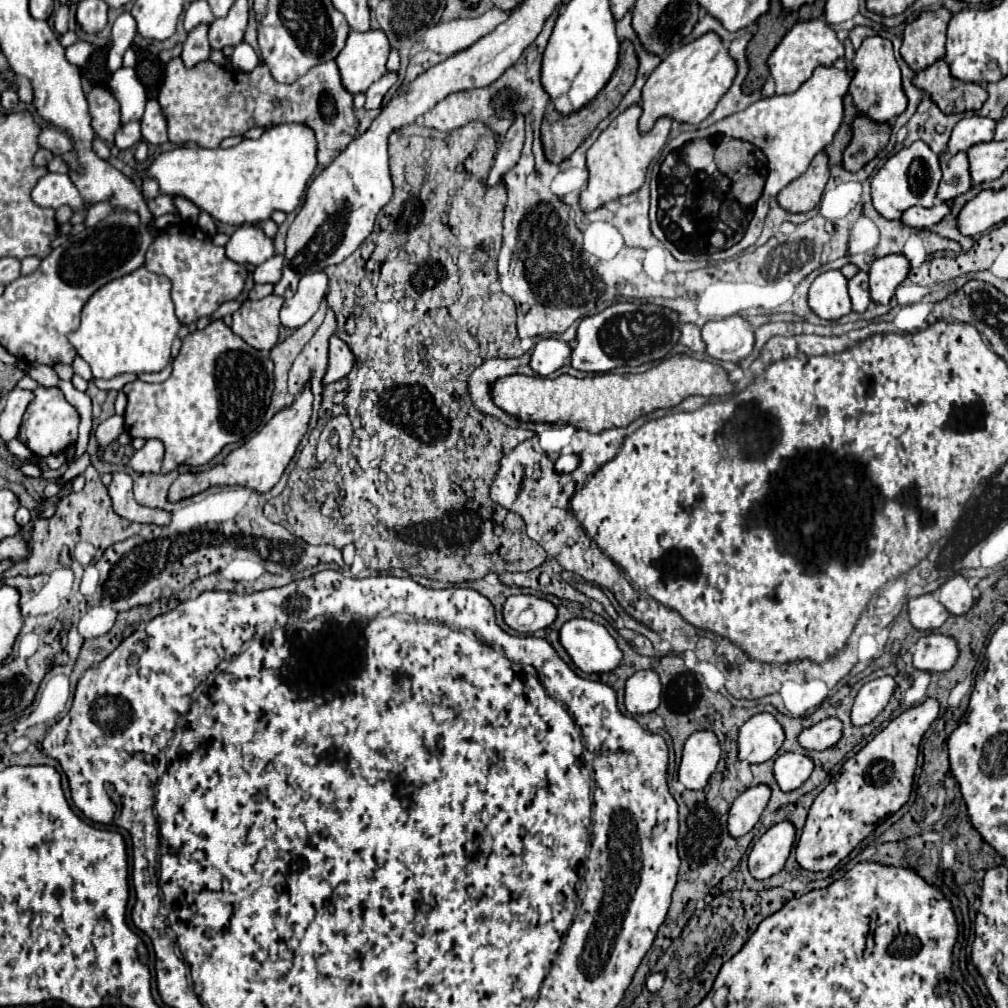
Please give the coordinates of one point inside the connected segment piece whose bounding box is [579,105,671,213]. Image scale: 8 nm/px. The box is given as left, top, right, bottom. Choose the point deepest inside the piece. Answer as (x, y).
(617, 162)

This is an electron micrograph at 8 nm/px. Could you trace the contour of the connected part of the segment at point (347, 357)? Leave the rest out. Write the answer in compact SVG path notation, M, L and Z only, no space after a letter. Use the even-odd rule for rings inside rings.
M333 335L329 339L329 371L325 373L325 385L343 379L353 369L353 363L355 357L351 349L337 335Z

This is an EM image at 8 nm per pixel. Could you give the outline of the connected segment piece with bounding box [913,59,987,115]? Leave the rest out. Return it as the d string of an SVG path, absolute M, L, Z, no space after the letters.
M943 59L919 71L913 79L913 85L927 93L945 115L979 111L987 99L987 91L983 85L953 79Z

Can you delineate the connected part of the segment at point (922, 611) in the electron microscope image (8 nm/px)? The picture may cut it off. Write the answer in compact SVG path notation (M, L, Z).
M925 593L915 599L909 599L907 607L909 607L909 619L911 619L913 627L917 627L921 631L937 629L949 617L949 611L937 601L937 597L933 593Z

